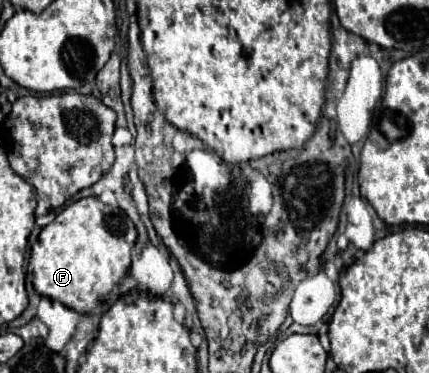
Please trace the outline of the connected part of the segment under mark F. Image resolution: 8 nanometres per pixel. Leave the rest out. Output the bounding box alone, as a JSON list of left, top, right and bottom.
[31,197,135,313]

